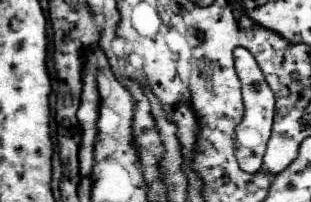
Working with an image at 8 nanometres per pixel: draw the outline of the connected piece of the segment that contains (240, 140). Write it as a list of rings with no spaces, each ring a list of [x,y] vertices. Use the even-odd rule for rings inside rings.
[[[242,47],[236,49],[236,73],[240,77],[240,83],[242,83],[242,97],[244,97],[244,107],[246,107],[246,113],[244,113],[244,119],[242,123],[236,127],[234,131],[234,151],[236,151],[236,159],[240,163],[240,167],[246,171],[246,173],[258,173],[262,169],[262,159],[264,159],[264,153],[266,153],[266,143],[270,139],[270,133],[272,133],[272,123],[274,123],[274,93],[272,89],[268,87],[254,55]]]

